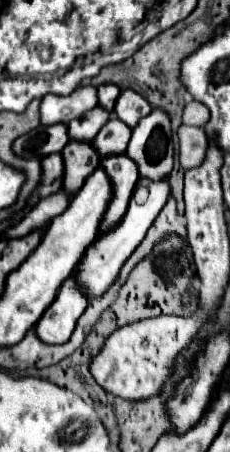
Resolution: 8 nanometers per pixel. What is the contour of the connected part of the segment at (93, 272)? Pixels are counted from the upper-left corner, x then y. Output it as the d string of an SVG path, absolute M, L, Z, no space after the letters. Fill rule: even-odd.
M149 179L137 181L135 191L129 201L129 207L127 207L127 213L121 219L121 223L113 231L99 235L87 247L87 251L83 253L83 257L79 261L79 277L77 279L79 279L79 285L87 297L99 297L101 293L107 291L109 285L113 285L121 265L133 253L133 249L143 241L147 229L151 227L151 223L155 221L155 217L159 215L159 211L163 209L167 199L169 199L169 183L167 181L159 181L159 183L149 181Z

